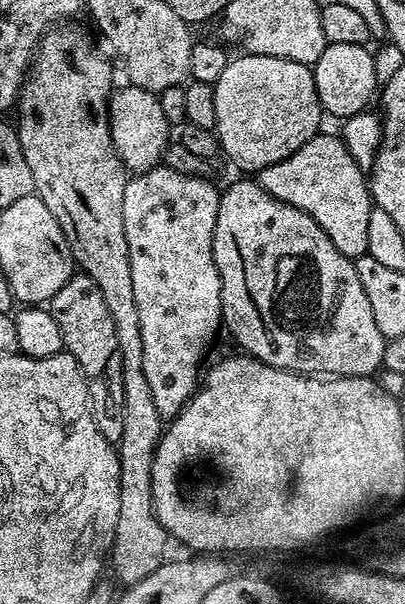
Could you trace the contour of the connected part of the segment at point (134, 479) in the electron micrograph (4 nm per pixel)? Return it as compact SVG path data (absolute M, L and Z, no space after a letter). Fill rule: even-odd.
M75 24L56 25L40 38L33 68L28 69L19 90L17 129L21 152L25 152L29 172L33 172L35 193L61 224L76 267L101 288L117 328L125 404L121 440L117 443L121 508L117 512L109 566L115 569L114 581L128 587L164 566L169 560L167 549L173 546L171 533L159 523L151 506L153 456L165 426L153 405L153 392L149 392L149 380L145 380L141 364L141 326L137 324L137 300L133 297L133 272L123 219L129 171L115 150L108 118L108 102L113 93L111 66L95 51L90 36L81 27L71 25Z

